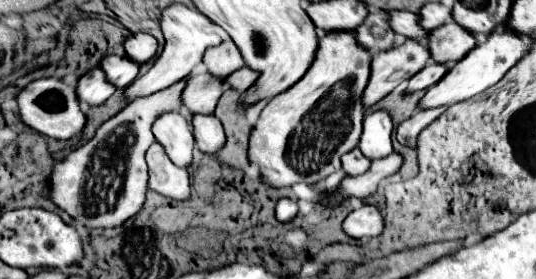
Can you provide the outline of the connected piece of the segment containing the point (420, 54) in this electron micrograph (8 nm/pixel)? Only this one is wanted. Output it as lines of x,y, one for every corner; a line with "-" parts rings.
411,38
401,46
375,52
371,62
371,80
367,84
367,92
363,94
363,104
373,106
381,98
385,98
401,82
413,78
419,70
423,70
429,58
429,48

